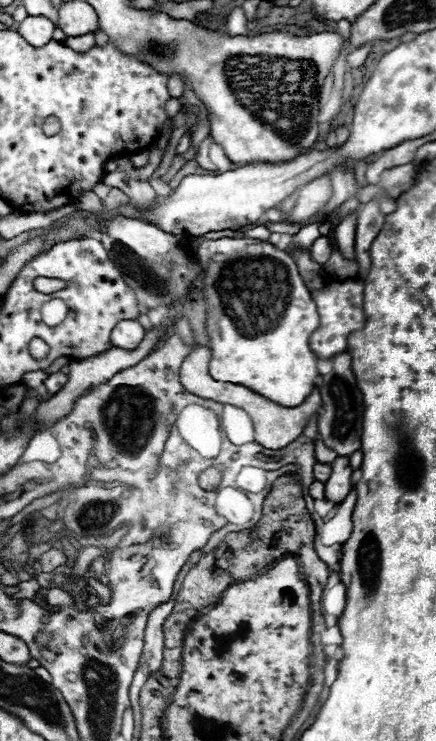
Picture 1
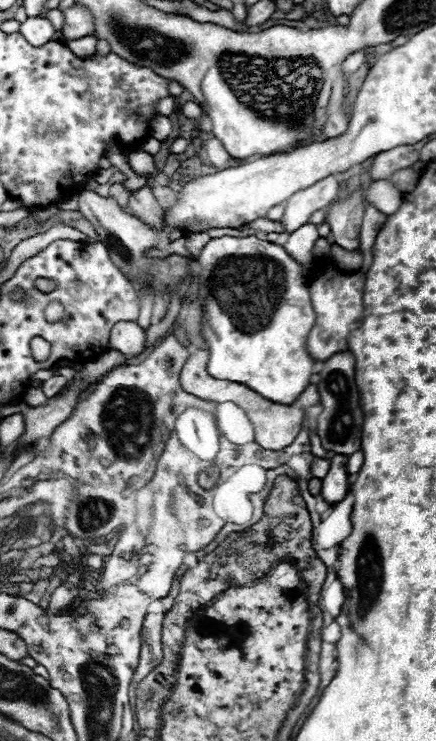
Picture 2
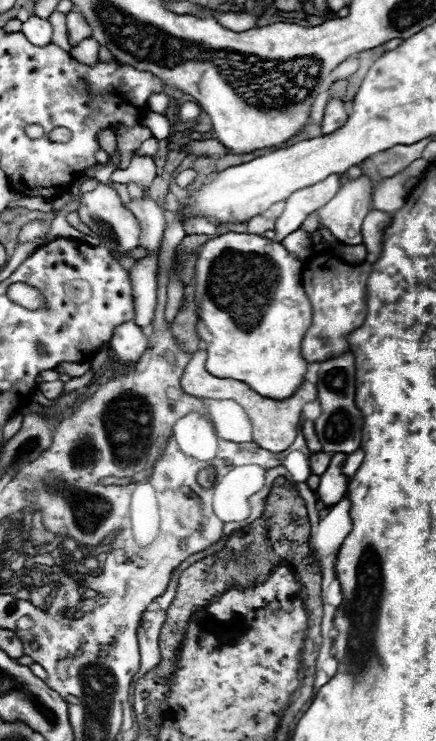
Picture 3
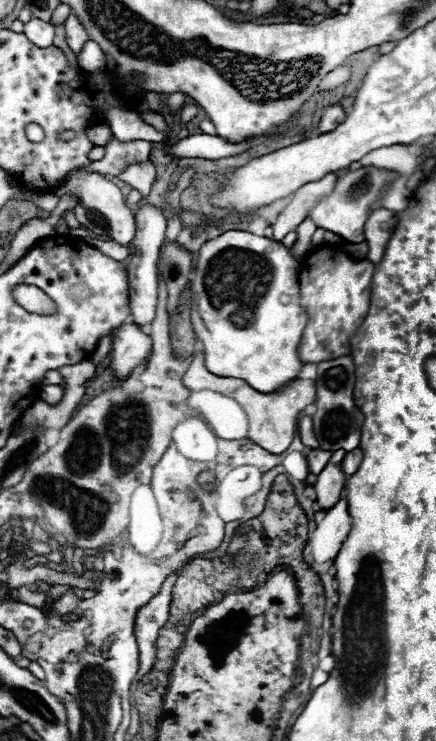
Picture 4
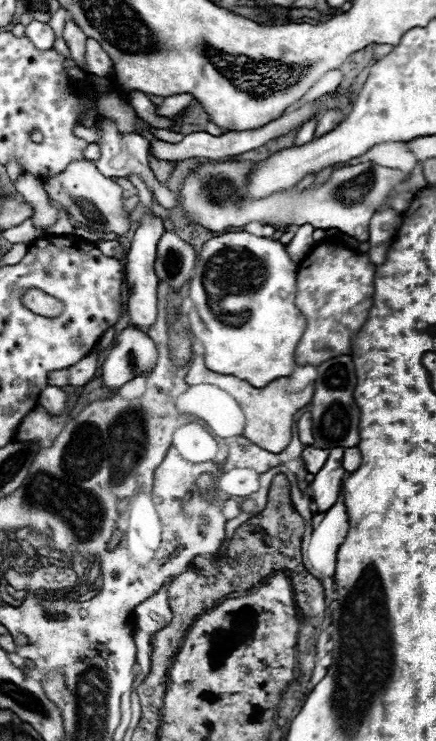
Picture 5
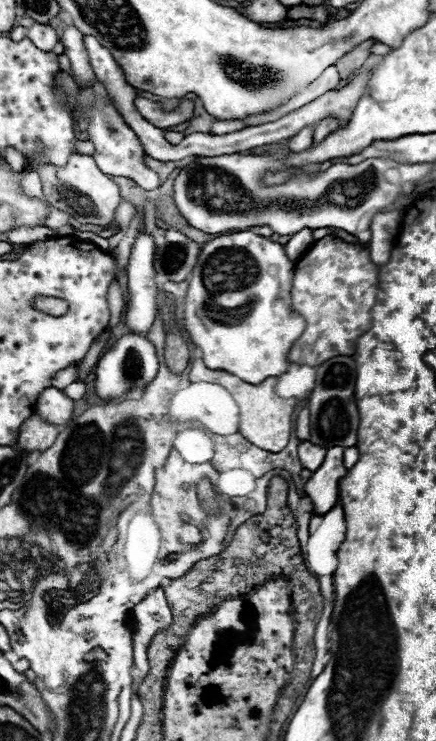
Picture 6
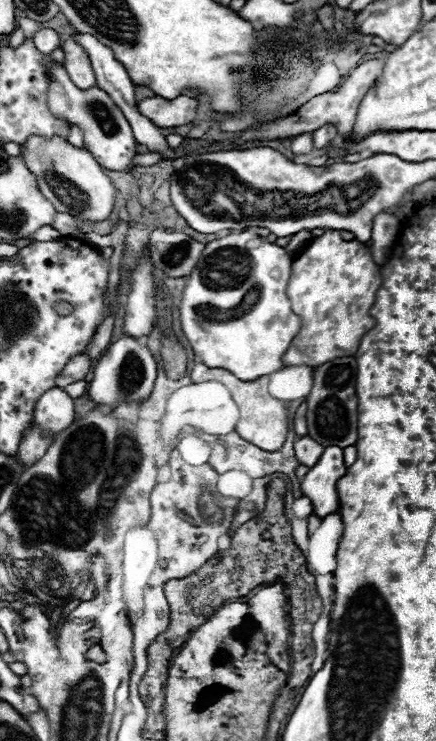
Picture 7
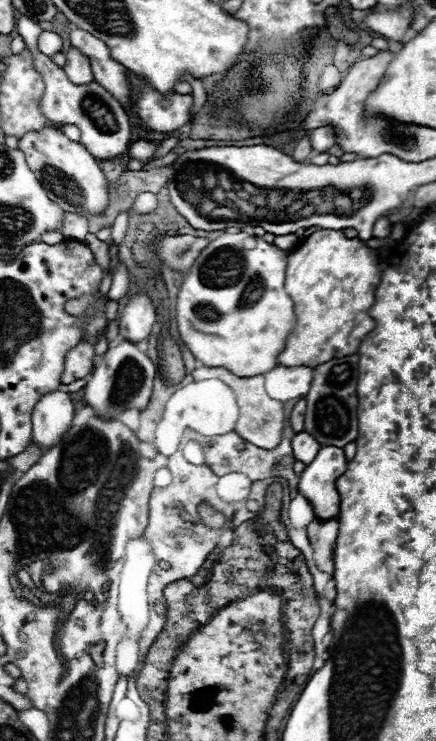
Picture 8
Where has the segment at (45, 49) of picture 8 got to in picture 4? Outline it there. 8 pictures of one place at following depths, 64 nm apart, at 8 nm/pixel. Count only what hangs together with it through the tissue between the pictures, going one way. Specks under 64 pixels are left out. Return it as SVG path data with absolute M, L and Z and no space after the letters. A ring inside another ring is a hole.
M32 18L30 22L24 24L24 34L38 48L48 48L54 44L54 26L50 22L42 22L38 18Z

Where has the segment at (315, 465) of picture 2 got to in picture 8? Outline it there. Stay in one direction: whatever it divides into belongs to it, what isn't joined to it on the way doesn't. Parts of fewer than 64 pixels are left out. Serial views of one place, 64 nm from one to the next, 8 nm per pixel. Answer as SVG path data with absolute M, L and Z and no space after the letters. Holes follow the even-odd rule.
M298 432L292 438L292 454L296 460L300 460L304 464L310 464L316 458L320 448L322 446L318 444L318 440L314 436L310 436L308 432Z

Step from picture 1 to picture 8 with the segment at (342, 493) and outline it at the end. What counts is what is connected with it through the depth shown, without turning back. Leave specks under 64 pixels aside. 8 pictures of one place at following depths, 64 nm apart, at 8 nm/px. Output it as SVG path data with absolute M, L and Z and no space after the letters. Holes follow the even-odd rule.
M322 446L316 458L300 474L298 492L312 504L318 520L336 518L340 512L340 494L336 480L346 472L346 456L338 446Z

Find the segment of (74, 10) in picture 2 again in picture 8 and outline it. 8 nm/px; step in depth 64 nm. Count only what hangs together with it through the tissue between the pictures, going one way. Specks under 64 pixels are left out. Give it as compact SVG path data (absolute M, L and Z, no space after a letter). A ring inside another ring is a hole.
M76 48L66 52L64 72L66 72L68 80L74 82L74 84L90 84L94 80L92 68L90 68L90 60L82 52L78 52Z

